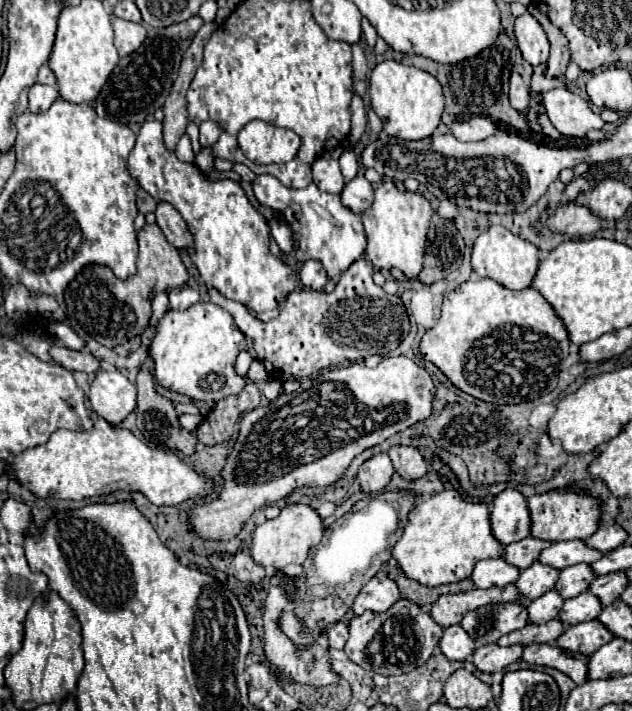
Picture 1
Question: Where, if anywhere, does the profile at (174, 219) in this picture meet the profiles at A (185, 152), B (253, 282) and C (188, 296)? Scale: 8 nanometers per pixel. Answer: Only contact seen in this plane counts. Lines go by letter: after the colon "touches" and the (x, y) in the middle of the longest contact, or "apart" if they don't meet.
A: apart
B: touches (183, 220)
C: apart

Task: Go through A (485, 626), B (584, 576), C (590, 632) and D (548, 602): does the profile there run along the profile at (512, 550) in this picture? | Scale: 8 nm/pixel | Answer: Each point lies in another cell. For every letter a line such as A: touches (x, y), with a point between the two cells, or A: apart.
A: apart
B: apart
C: apart
D: apart

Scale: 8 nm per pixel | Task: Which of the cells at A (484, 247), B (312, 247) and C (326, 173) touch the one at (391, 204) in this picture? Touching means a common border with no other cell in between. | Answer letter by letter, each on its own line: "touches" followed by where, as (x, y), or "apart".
A: apart
B: touches (365, 234)
C: apart

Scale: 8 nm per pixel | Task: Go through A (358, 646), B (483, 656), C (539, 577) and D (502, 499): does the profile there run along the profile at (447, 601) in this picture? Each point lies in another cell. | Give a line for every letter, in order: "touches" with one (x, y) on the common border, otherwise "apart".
A: touches (433, 619)
B: apart
C: touches (518, 591)
D: apart

